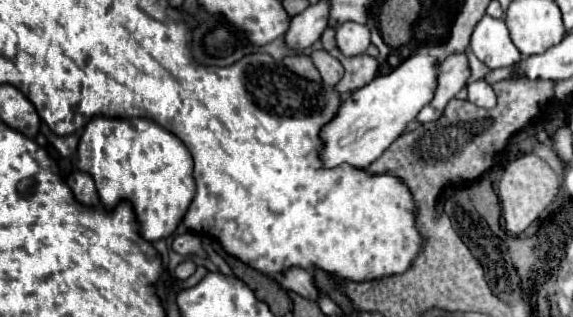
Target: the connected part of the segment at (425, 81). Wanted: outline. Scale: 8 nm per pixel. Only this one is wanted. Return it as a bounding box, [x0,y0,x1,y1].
[321,51,441,169]

